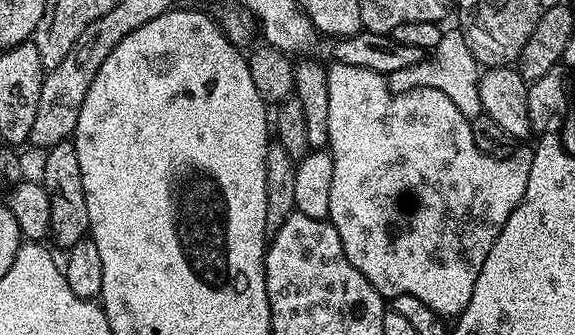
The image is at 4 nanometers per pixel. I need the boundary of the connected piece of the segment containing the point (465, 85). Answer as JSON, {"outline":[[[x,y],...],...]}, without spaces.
{"outline":[[[447,30],[443,34],[440,45],[434,47],[432,57],[423,58],[421,63],[392,73],[388,76],[388,82],[390,90],[393,92],[411,91],[417,87],[440,89],[445,95],[452,97],[452,101],[456,101],[456,109],[460,109],[460,113],[464,113],[467,119],[473,121],[476,116],[482,114],[480,93],[478,92],[480,64],[477,57],[472,53],[472,49],[468,49],[466,39],[462,36],[461,30],[453,30]]]}

